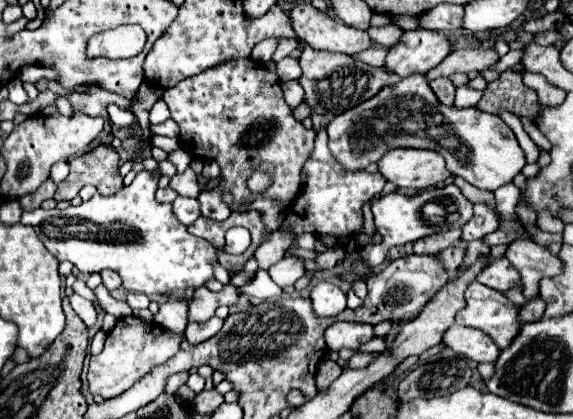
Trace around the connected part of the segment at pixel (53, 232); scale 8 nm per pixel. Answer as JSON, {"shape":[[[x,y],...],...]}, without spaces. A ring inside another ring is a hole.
{"shape":[[[140,171],[132,185],[122,187],[118,193],[104,197],[96,193],[90,201],[84,201],[78,207],[60,209],[36,209],[22,213],[22,223],[34,227],[38,239],[46,245],[46,249],[58,261],[70,261],[80,273],[98,273],[102,269],[112,269],[122,277],[122,287],[128,291],[144,293],[144,295],[164,295],[176,289],[196,289],[214,279],[214,267],[218,265],[218,249],[202,239],[194,237],[186,231],[186,227],[172,213],[170,203],[158,203],[154,199],[154,191],[158,189],[158,177],[152,171]]]}

